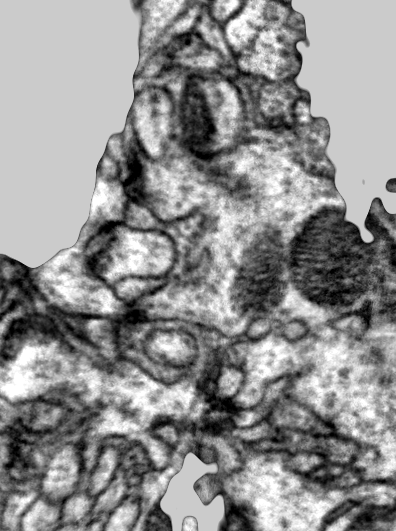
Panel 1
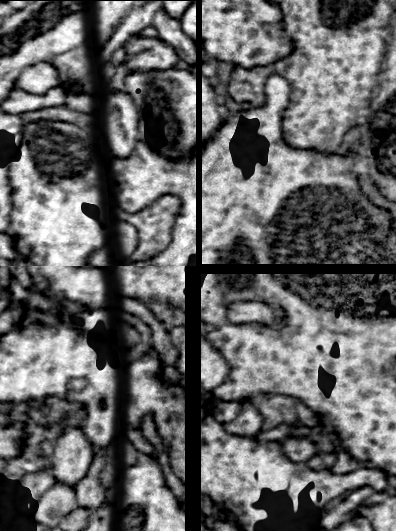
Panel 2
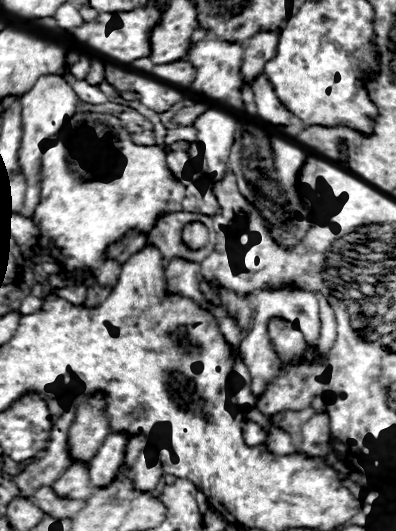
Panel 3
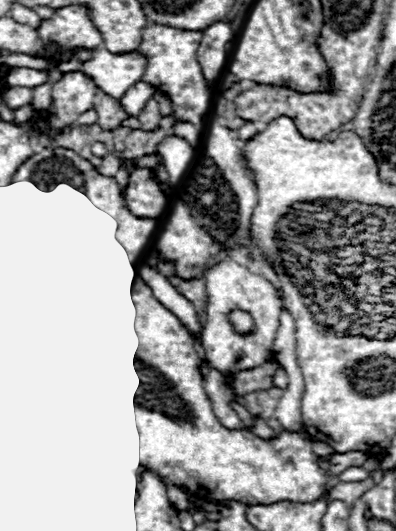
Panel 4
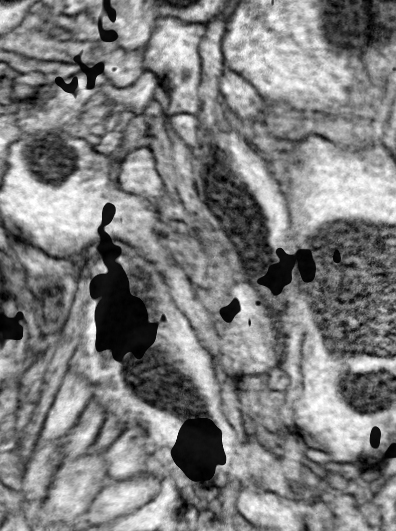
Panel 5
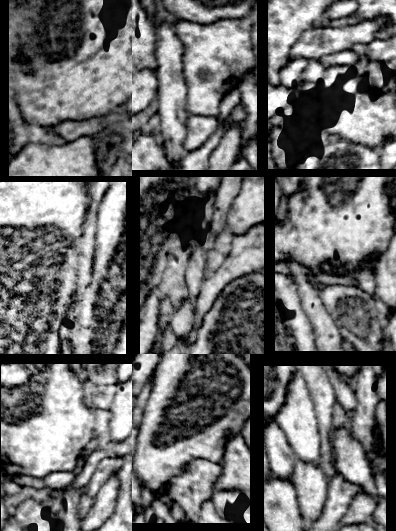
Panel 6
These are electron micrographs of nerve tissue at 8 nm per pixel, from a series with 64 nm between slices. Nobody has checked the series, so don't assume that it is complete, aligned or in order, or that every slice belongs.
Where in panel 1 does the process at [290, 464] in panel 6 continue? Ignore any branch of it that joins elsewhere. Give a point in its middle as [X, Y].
[78, 508]

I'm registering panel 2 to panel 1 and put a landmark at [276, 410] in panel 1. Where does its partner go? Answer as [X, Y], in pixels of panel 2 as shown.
[261, 401]

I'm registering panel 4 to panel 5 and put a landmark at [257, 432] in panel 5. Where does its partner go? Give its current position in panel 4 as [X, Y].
[261, 436]

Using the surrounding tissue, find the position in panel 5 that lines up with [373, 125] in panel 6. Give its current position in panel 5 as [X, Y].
[24, 124]

